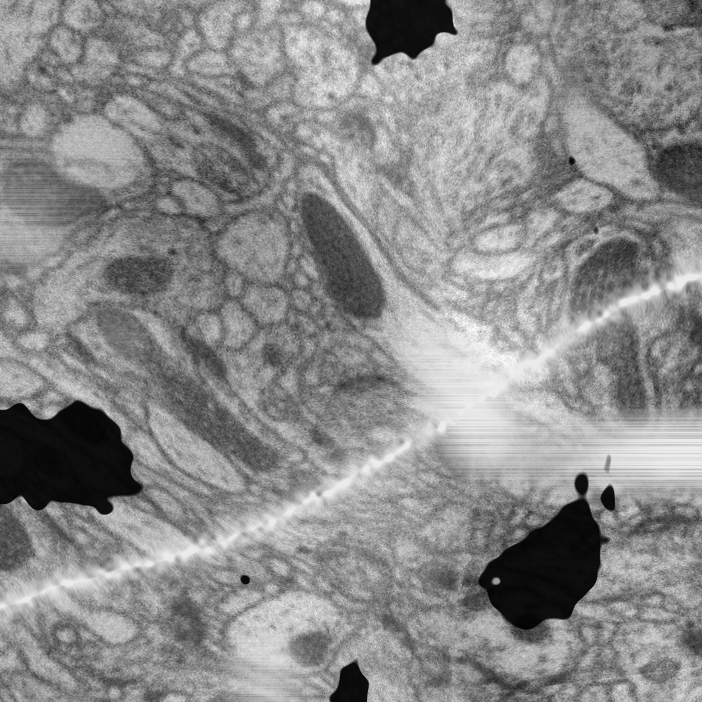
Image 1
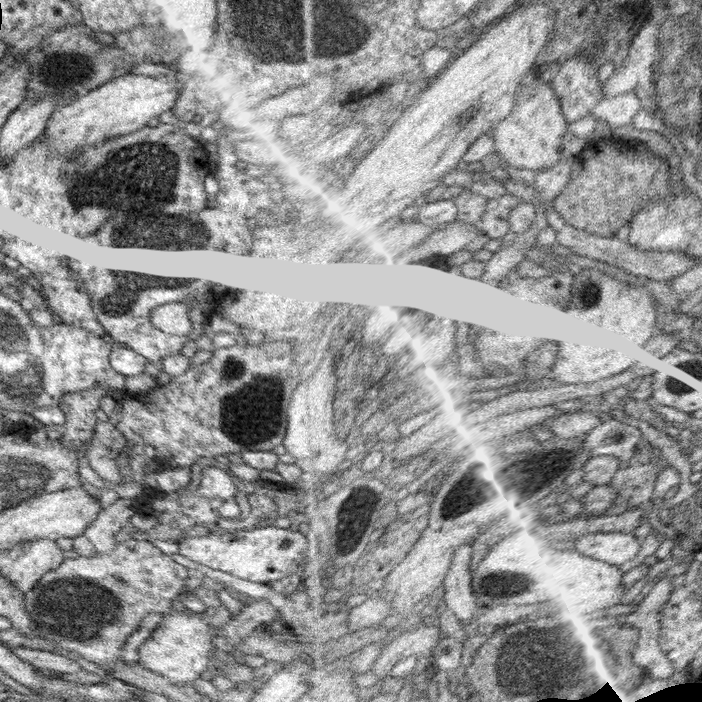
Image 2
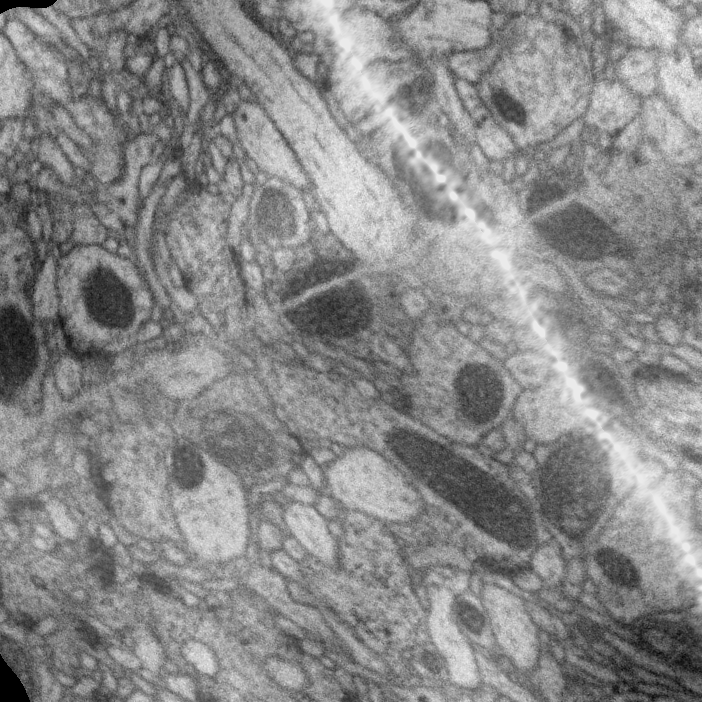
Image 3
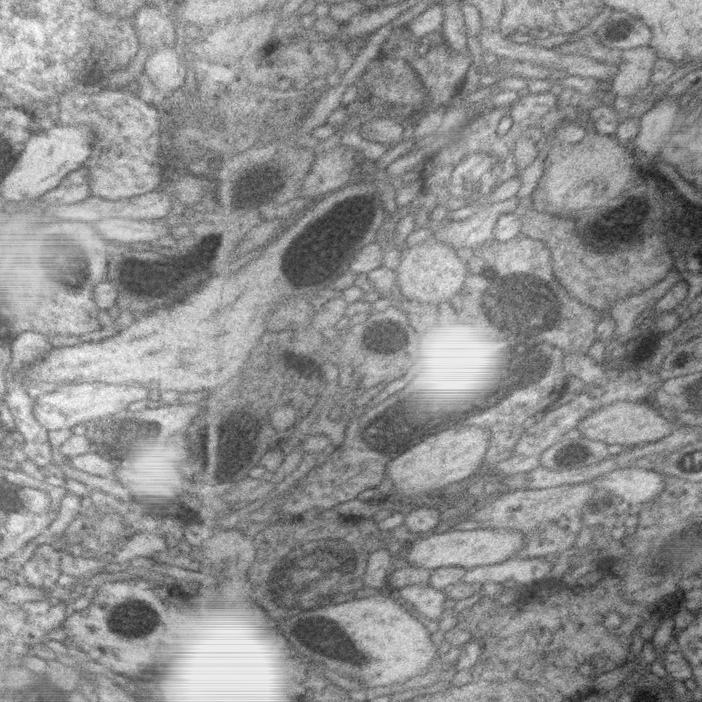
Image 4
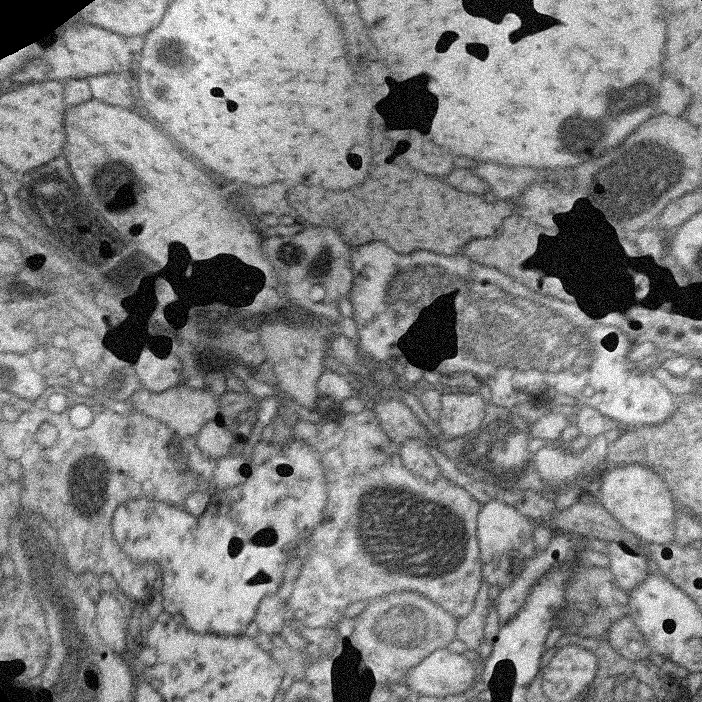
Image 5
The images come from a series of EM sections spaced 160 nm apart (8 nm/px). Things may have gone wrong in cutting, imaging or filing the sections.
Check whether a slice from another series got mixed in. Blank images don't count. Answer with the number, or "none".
5

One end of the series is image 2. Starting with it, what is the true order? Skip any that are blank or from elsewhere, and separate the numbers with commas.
2, 1, 4, 3

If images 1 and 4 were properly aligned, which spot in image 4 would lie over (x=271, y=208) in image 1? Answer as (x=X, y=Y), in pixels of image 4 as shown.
(x=428, y=214)

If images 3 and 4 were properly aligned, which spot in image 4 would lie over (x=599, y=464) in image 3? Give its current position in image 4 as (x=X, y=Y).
(x=498, y=269)

